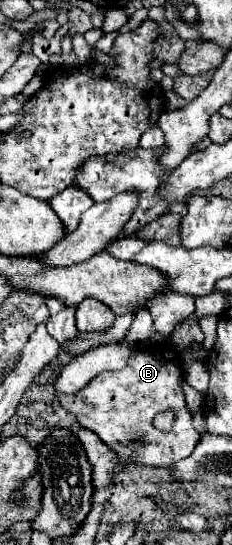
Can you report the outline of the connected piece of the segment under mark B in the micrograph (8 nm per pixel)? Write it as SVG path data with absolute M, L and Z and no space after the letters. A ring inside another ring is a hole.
M149 344L139 348L125 364L115 372L103 372L77 394L57 394L57 402L77 416L83 428L89 428L101 436L101 440L121 452L119 456L141 466L171 466L173 462L189 456L199 440L199 432L193 428L193 418L185 408L185 394L181 382L185 380L185 368L181 354L169 344ZM173 410L177 420L171 432L159 432L153 426L153 418L159 412Z

